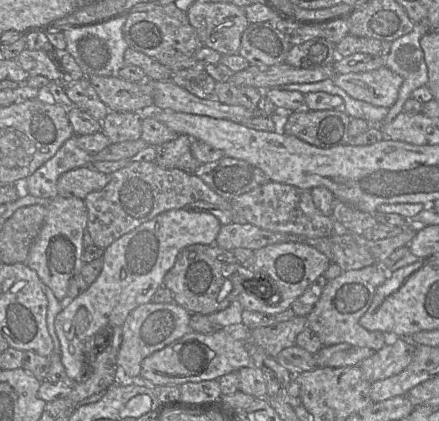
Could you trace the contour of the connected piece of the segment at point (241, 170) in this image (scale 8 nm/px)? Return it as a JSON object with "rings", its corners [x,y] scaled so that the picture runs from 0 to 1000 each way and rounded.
{"rings":[[[517,371],[458,390],[444,416],[522,477],[615,430],[595,401],[556,380]]]}

